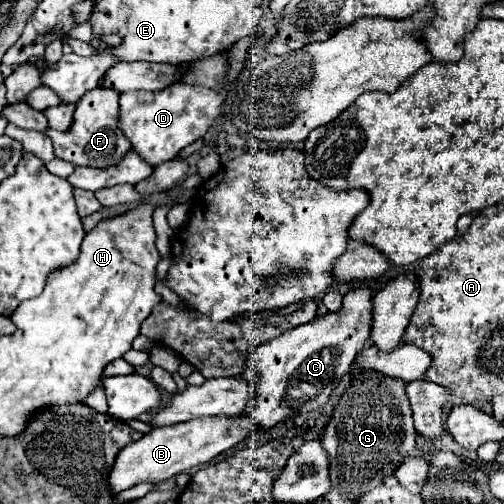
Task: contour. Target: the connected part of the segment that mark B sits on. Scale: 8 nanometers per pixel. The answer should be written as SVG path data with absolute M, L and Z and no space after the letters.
M244 414L242 416L216 416L216 418L214 416L202 416L202 418L188 420L186 424L152 428L150 434L144 434L140 440L122 448L122 452L118 454L118 458L114 462L114 468L110 472L110 486L112 486L114 492L122 492L122 490L132 488L134 484L140 484L140 482L162 482L162 480L168 480L172 476L178 476L180 472L188 472L194 466L204 466L206 462L210 462L212 458L216 458L224 450L236 446L238 442L248 438L256 428L258 428L256 422L250 420L250 416L244 416Z

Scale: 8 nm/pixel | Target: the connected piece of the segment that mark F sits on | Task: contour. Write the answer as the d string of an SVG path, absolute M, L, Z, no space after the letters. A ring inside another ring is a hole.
M94 88L78 100L74 110L74 124L70 124L70 132L58 132L48 128L44 134L54 144L54 154L68 160L74 166L96 166L104 168L120 162L120 158L130 150L130 142L122 136L118 128L118 92L106 88Z

